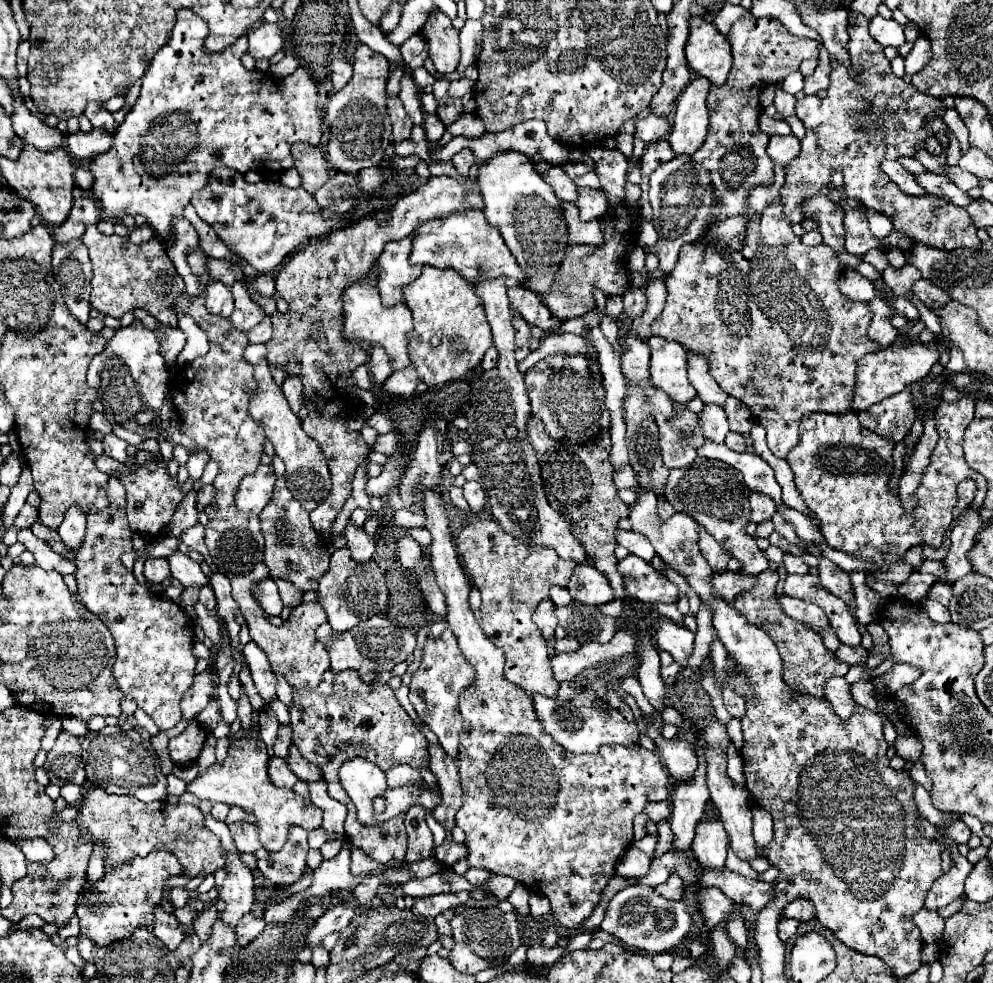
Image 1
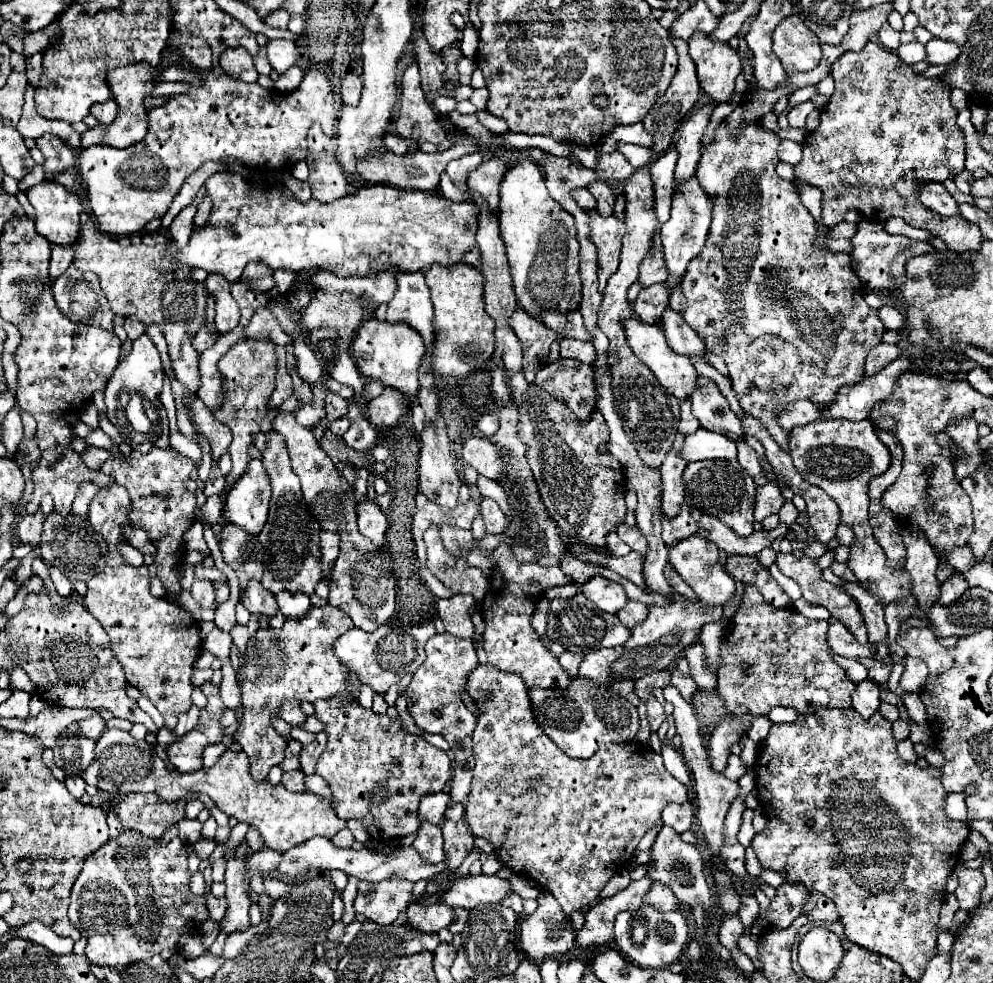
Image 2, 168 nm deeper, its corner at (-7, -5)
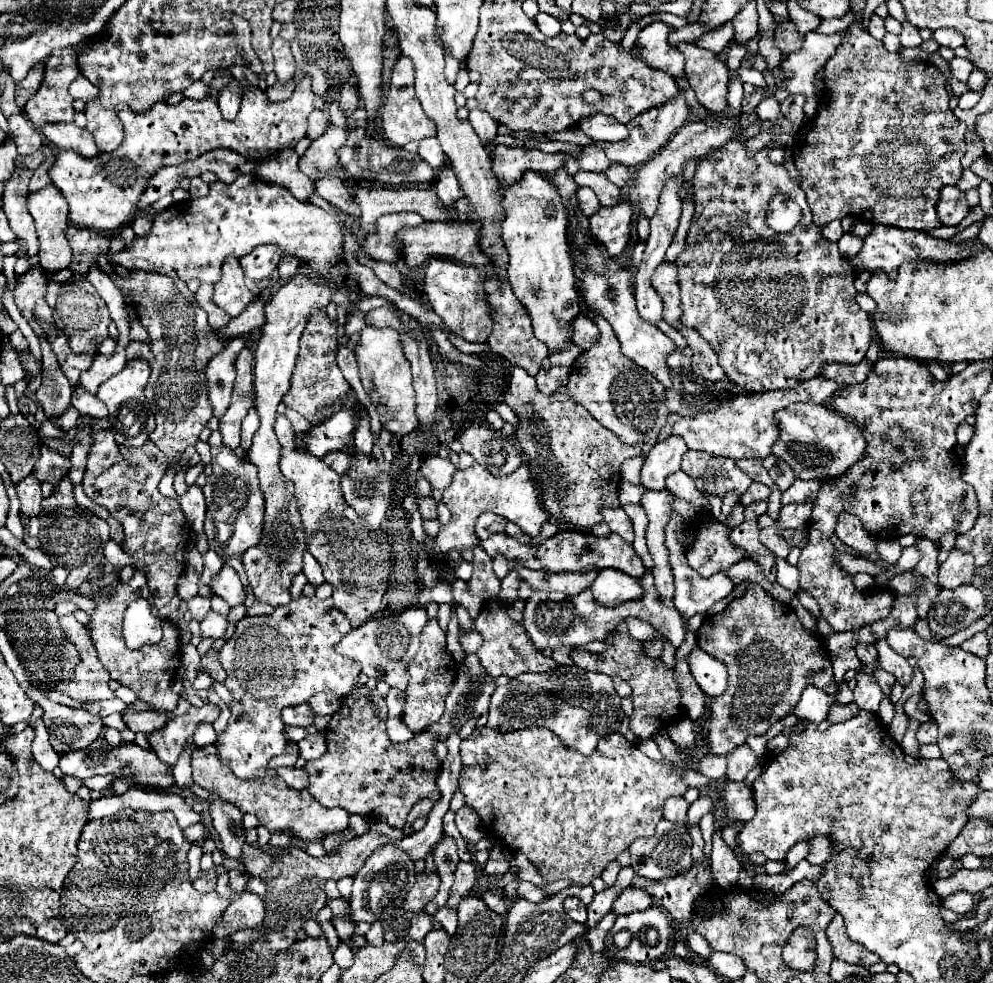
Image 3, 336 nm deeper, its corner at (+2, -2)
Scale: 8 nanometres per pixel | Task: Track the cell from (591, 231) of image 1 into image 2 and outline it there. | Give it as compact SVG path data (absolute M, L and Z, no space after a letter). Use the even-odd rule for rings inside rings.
M587 211L591 221L591 241L597 247L599 257L599 289L605 291L605 283L611 273L617 271L621 239L625 233L625 223L615 217L601 217L597 211Z

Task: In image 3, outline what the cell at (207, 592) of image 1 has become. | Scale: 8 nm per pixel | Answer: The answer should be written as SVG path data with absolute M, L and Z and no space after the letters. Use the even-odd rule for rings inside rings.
M208 550L208 552L204 554L204 572L202 572L202 582L208 586L210 580L220 572L222 566L224 566L222 558L220 558L216 552Z

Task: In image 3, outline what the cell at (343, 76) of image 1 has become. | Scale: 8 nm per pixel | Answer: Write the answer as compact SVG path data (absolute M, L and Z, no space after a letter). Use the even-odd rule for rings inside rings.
M350 84L342 86L342 90L340 90L340 108L342 108L344 116L350 116L356 108L360 108L358 90L356 90L356 88L352 88Z

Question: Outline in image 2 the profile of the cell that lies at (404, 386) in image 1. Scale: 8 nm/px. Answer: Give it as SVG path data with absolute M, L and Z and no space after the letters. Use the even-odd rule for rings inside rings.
M385 389L383 395L375 397L369 403L369 411L367 411L367 421L371 421L373 425L395 425L403 415L407 413L407 403L403 401L403 393L399 393L397 389Z

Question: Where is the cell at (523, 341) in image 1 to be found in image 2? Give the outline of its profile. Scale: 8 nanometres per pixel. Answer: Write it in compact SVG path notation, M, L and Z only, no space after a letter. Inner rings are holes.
M521 307L513 311L509 325L517 333L523 347L523 375L527 381L533 381L537 371L547 365L549 347L557 339L557 335L535 317L529 317Z

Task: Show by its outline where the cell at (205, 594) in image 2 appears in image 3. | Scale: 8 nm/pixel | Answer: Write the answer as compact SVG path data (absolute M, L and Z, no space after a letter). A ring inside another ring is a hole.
M194 596L192 600L188 600L188 610L196 622L202 622L206 618L206 614L210 612L210 598Z

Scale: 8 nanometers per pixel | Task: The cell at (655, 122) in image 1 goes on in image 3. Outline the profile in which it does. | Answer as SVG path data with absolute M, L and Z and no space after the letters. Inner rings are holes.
M592 114L590 118L582 118L578 128L592 140L598 142L618 142L628 136L628 130L624 124L620 124L616 118L610 118L606 114Z

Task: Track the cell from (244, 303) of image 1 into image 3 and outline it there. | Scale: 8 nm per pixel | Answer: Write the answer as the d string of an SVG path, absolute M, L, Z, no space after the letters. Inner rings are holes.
M226 258L222 266L222 278L214 284L212 302L226 310L232 318L238 316L250 302L254 294L244 284L244 274L238 258Z

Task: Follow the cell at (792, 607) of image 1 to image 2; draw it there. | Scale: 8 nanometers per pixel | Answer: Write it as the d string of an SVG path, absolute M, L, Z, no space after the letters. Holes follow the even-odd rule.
M829 617L829 645L841 657L849 657L849 659L871 657L869 645L859 645L855 637L835 617Z

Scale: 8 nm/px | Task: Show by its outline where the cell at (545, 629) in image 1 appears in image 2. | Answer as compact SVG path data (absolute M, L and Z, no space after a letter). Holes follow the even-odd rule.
M543 597L543 601L539 601L537 605L535 605L535 615L533 615L533 621L531 621L531 625L533 625L533 629L541 635L541 637L545 637L545 629L547 629L547 609L549 609L549 599L547 597Z

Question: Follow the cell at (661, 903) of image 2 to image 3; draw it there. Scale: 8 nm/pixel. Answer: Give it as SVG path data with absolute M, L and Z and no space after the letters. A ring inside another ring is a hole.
M638 888L624 890L612 904L612 912L616 914L630 914L634 910L646 910L652 904L652 896Z

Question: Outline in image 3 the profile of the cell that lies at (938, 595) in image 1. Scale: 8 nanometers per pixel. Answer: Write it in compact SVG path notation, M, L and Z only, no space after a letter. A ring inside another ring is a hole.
M952 548L946 562L940 564L940 588L954 590L962 584L970 584L974 570L974 558L970 558L964 550Z

